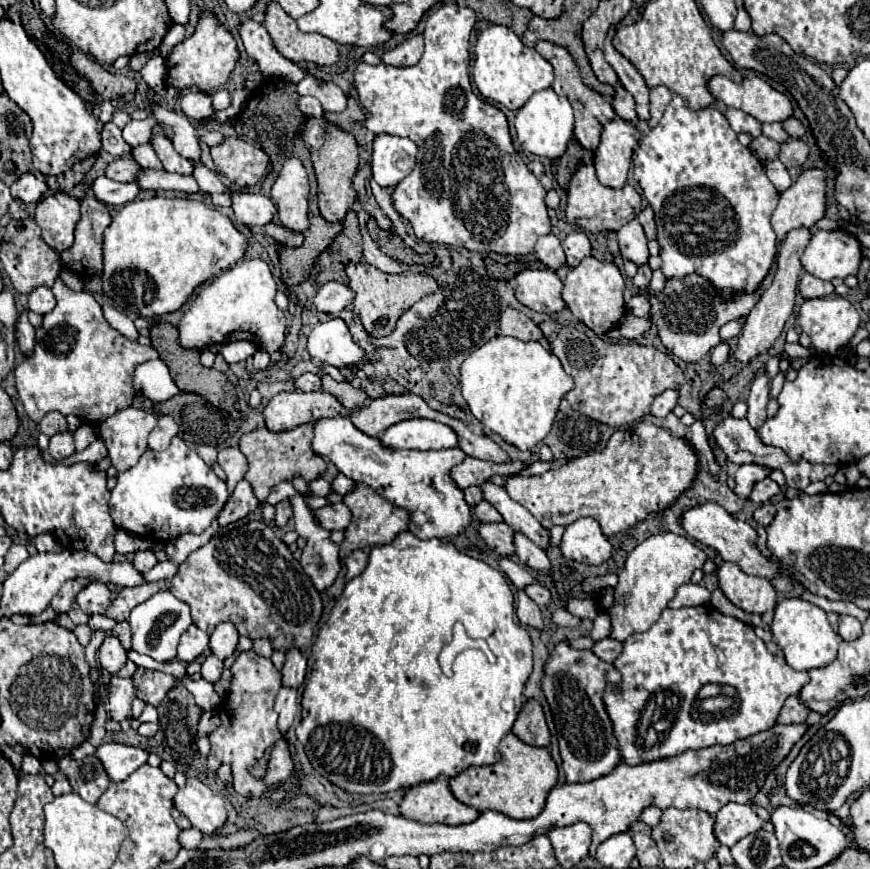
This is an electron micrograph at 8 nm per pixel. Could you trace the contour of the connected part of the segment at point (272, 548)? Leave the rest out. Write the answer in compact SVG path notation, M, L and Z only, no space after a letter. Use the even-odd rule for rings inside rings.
M251 521L243 527L217 533L215 537L211 537L211 541L207 545L193 551L187 557L187 561L183 561L179 565L179 573L173 579L153 581L153 583L145 583L145 585L139 585L139 587L123 589L117 595L117 599L111 601L105 615L115 619L115 621L125 621L135 605L147 601L151 595L165 591L165 589L171 591L177 599L185 601L191 607L193 623L199 629L213 633L213 629L221 621L231 621L231 623L237 625L239 635L245 635L249 639L267 637L267 639L273 641L275 649L279 649L279 651L287 651L291 647L309 651L317 623L321 619L321 611L323 611L323 601L321 601L319 591L313 587L311 579L303 573L303 567L293 557L293 553L287 549L287 545L275 535L273 527L263 523L263 521Z

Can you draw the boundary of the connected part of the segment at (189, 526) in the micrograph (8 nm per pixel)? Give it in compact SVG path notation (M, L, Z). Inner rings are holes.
M175 437L167 449L147 449L135 467L117 475L117 485L111 489L109 513L117 529L165 543L183 533L205 531L221 513L227 499L227 483L213 473L195 449L187 447L181 437Z

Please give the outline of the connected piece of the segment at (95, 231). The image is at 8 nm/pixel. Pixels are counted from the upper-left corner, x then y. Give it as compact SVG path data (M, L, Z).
M95 197L81 201L81 219L75 227L75 243L61 253L63 267L87 281L103 273L103 231L111 225L111 213Z

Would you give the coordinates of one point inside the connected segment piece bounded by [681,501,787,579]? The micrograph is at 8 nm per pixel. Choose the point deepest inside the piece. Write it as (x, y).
(734, 540)

